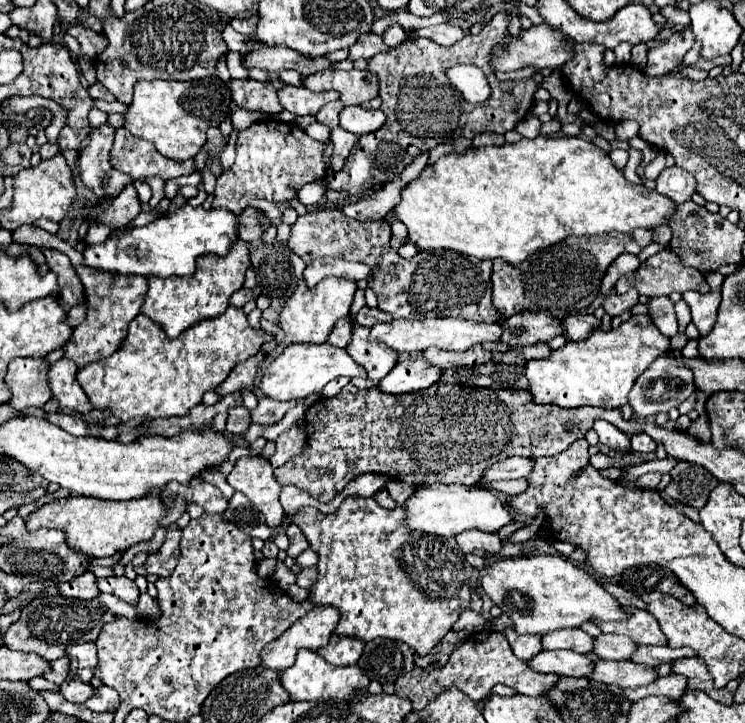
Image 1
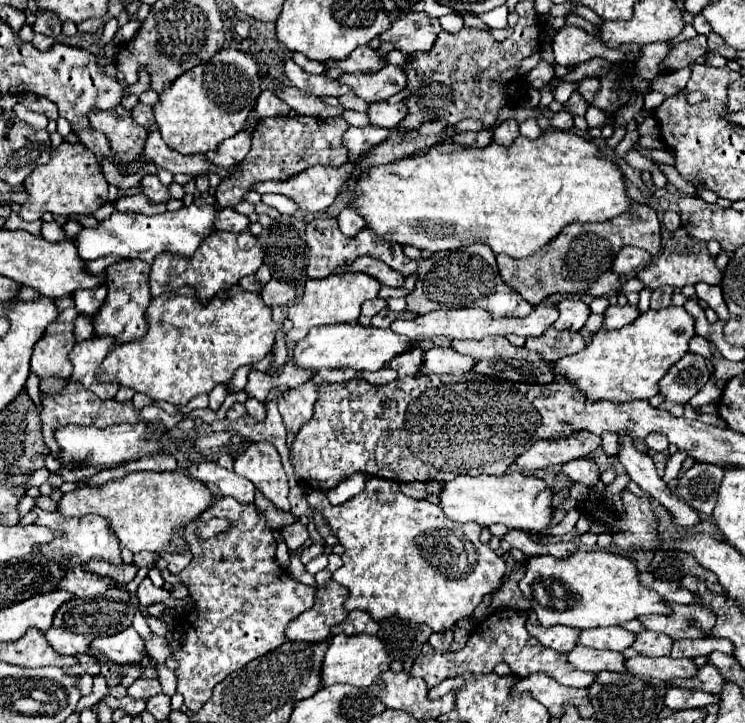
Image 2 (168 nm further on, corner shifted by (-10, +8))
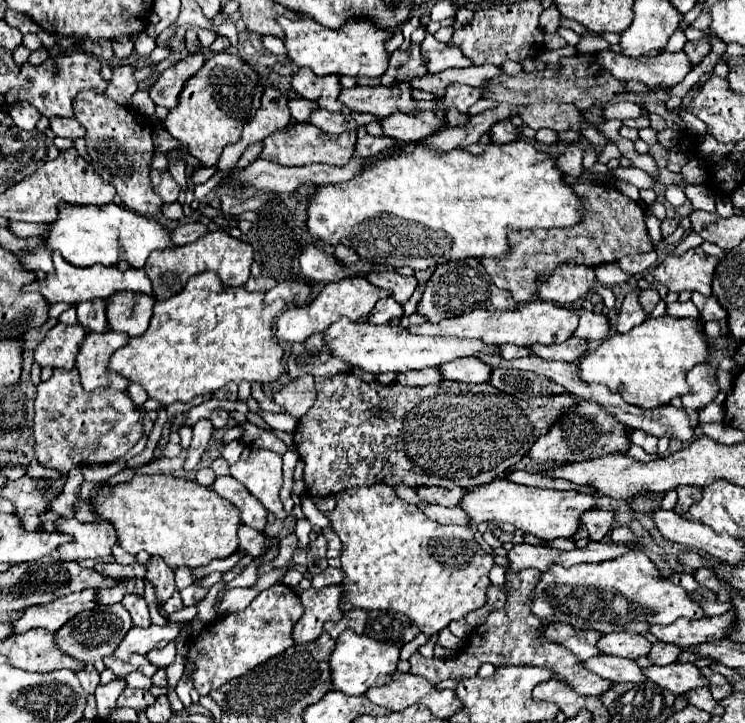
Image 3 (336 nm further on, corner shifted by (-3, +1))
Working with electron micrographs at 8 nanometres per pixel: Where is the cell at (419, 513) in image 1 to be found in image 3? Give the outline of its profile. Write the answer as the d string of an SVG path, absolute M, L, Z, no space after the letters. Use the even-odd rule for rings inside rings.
M497 479L489 485L481 485L463 495L459 505L469 515L471 525L479 523L511 523L517 529L535 535L541 541L551 541L557 537L573 537L579 527L579 515L595 507L595 499L577 491L555 491L517 485L509 479Z

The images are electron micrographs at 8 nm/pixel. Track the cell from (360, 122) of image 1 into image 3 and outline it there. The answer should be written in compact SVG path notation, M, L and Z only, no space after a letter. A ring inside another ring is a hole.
M431 111L393 113L393 117L377 119L377 123L383 127L385 135L389 135L401 143L425 139L427 135L431 135L439 129L439 119Z

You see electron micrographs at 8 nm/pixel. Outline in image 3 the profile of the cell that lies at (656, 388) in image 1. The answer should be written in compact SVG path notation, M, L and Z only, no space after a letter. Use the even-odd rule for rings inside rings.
M709 363L695 365L687 373L687 385L691 391L685 393L685 397L681 397L685 409L697 411L715 399L715 395L719 393L719 385L717 385L713 373L715 373L715 367Z

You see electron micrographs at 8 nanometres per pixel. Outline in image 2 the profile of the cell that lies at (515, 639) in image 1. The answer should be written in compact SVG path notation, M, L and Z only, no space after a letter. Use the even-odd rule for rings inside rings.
M532 616L526 624L528 632L538 638L544 646L552 648L552 650L558 650L558 652L570 652L576 644L578 644L578 636L580 636L580 630L576 628L564 628L564 626L542 626L536 616Z

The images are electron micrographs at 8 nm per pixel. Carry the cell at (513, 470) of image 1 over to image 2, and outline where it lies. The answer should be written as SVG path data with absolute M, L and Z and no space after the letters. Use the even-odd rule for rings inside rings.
M580 430L580 432L572 432L566 438L558 438L558 440L538 440L536 444L530 446L530 450L526 450L516 464L520 468L526 470L534 470L534 468L548 468L548 466L560 466L566 464L570 460L588 456L590 452L594 452L600 446L602 438Z

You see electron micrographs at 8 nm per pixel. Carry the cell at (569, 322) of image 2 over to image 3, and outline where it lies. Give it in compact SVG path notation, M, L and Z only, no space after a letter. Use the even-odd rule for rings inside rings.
M579 309L577 315L579 315L579 325L573 331L575 337L589 341L589 339L605 339L609 335L609 321L605 315L597 315L585 309Z

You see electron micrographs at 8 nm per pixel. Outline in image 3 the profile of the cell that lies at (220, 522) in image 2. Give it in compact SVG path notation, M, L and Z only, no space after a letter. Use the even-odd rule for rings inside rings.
M137 473L131 481L117 483L115 487L97 489L93 497L89 497L93 511L99 519L109 521L119 537L119 545L127 551L137 555L139 551L147 551L149 555L159 555L171 565L173 569L187 565L187 567L203 567L209 565L211 559L223 559L237 551L237 527L241 525L239 511L233 503L189 479L177 479L173 475L141 475Z

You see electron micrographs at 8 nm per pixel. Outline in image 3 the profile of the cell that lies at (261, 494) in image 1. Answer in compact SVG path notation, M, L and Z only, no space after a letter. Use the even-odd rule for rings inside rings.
M247 447L241 453L241 459L231 465L231 475L241 481L267 511L277 519L285 519L285 511L279 499L283 473L281 473L281 455L269 449Z

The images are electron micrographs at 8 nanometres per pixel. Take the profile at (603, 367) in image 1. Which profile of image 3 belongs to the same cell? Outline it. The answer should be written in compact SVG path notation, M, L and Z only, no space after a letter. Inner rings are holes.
M663 315L645 319L625 335L609 335L595 351L579 359L577 367L583 381L605 385L611 393L619 393L627 403L651 409L669 403L673 397L685 395L689 391L685 383L687 371L693 365L705 363L707 357L709 345L701 339L695 319Z

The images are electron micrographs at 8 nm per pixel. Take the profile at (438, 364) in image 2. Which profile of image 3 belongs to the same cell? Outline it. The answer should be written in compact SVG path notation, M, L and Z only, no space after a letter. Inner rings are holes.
M461 357L457 361L447 361L437 369L443 375L443 379L453 379L463 383L483 383L489 381L491 375L491 367L477 357Z

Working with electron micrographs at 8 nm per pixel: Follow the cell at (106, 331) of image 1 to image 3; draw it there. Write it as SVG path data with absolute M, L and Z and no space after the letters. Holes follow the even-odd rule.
M115 293L107 303L107 329L127 333L129 337L141 337L151 319L155 305L153 295L143 293Z

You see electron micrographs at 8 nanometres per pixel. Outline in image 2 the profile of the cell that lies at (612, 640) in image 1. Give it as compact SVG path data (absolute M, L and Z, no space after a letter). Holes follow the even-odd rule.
M644 630L636 634L636 642L632 648L644 656L670 656L672 644L674 640L670 636L652 632L652 630Z

